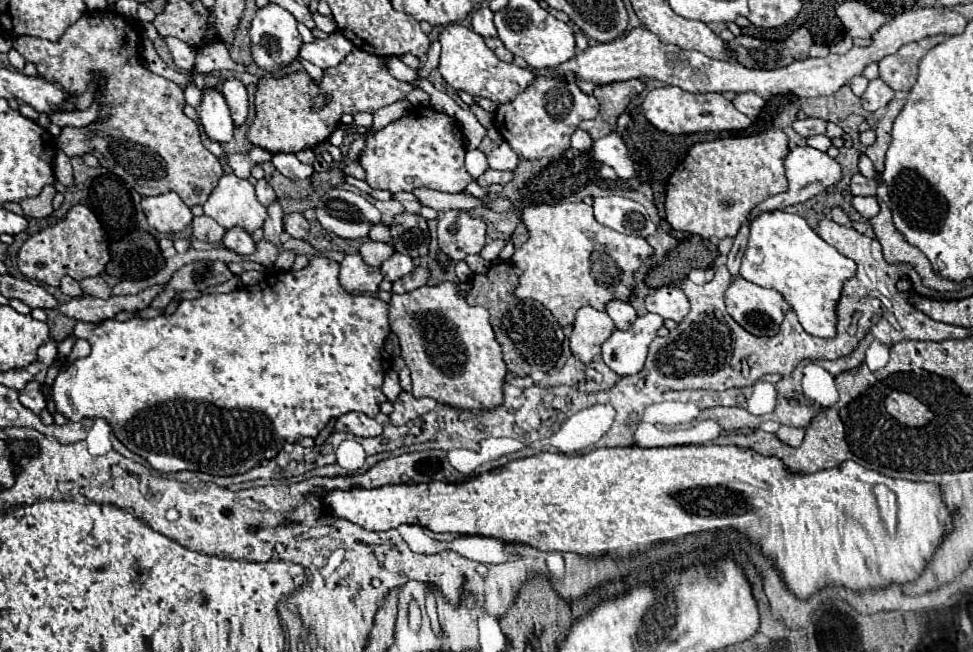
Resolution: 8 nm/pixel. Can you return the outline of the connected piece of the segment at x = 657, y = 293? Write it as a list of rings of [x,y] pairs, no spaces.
[[[658,287],[646,297],[646,309],[664,319],[674,319],[676,323],[680,323],[690,311],[690,303],[688,297],[682,293],[682,289]]]

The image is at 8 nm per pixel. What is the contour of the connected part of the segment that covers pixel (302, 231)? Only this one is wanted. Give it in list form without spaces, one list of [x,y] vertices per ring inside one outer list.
[[[290,213],[284,217],[284,231],[294,239],[306,239],[308,221],[302,213]]]

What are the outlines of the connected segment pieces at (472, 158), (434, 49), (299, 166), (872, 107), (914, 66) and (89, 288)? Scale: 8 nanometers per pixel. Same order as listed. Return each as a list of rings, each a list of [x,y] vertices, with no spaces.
[[[470,149],[466,153],[466,171],[472,177],[478,179],[486,169],[488,169],[488,165],[486,165],[486,153],[480,151],[480,149]]]
[[[438,40],[434,41],[430,45],[430,49],[427,53],[428,59],[426,65],[422,69],[418,69],[418,77],[416,79],[424,79],[428,77],[430,72],[438,66],[440,57],[441,45]]]
[[[276,153],[272,157],[272,163],[284,177],[290,179],[306,179],[314,173],[314,167],[300,163],[294,153]]]
[[[878,77],[878,79],[870,81],[866,93],[862,95],[862,107],[866,111],[876,111],[878,107],[888,105],[892,101],[892,97],[894,97],[894,91]]]
[[[914,41],[904,47],[900,47],[894,55],[884,57],[880,65],[880,77],[894,89],[894,91],[910,91],[918,77],[918,61],[922,55],[926,55],[928,47],[932,43],[926,41]]]
[[[98,275],[98,277],[88,277],[88,279],[82,279],[80,281],[80,287],[86,295],[92,295],[92,297],[100,297],[100,299],[106,299],[106,297],[112,297],[112,291],[108,287],[108,283]]]

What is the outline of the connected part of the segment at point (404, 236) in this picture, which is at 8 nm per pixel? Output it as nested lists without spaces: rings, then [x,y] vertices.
[[[400,213],[398,217],[394,217],[390,231],[392,231],[392,243],[396,251],[408,253],[414,259],[428,255],[430,231],[424,217]]]

